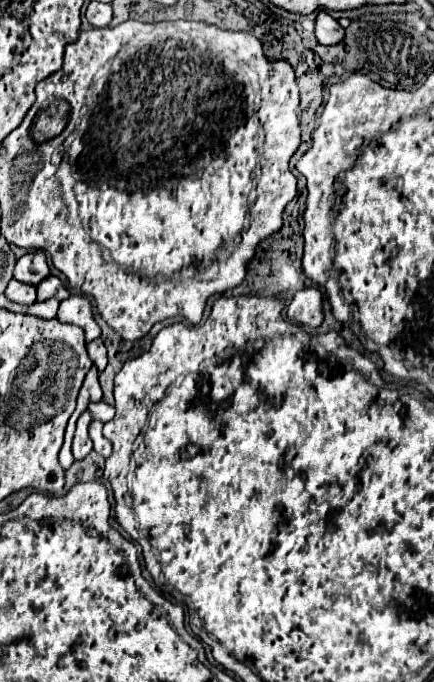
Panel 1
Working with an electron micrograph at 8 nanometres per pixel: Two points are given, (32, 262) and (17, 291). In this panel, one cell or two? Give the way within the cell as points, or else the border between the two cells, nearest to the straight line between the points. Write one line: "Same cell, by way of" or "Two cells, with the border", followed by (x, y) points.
Two cells, with the border (13, 277), (16, 280), (19, 280), (20, 282), (37, 285)

